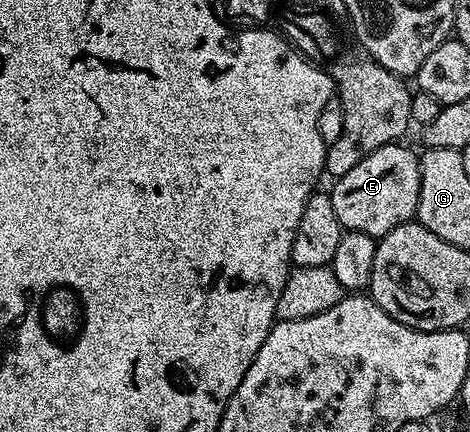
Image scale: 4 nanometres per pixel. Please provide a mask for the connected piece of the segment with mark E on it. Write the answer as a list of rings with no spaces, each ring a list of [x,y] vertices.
[[[403,143],[386,145],[373,151],[373,155],[365,155],[353,171],[338,177],[332,185],[335,186],[329,189],[329,196],[333,211],[337,211],[344,230],[378,239],[415,217],[421,187],[419,157]]]

